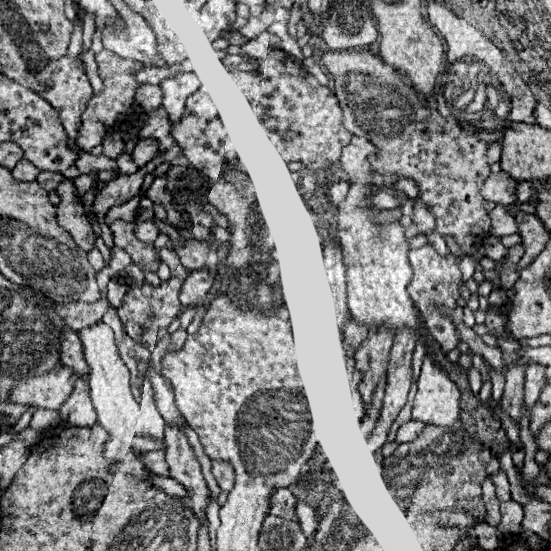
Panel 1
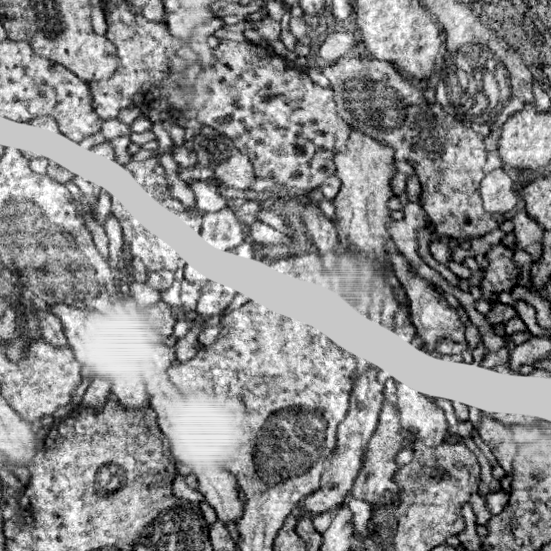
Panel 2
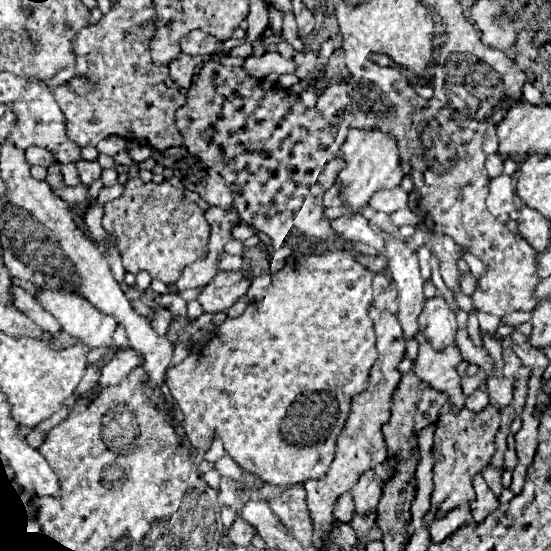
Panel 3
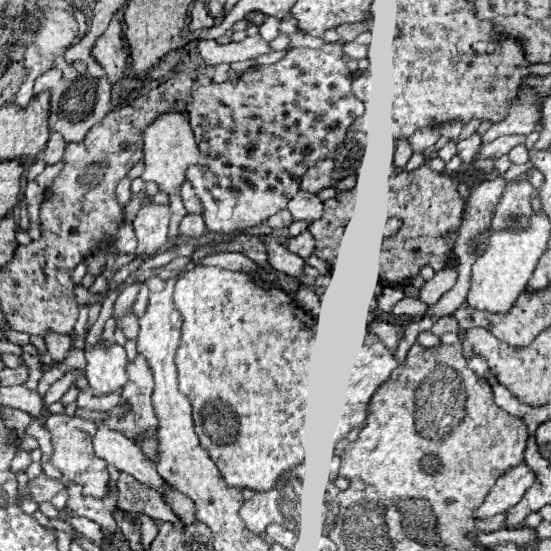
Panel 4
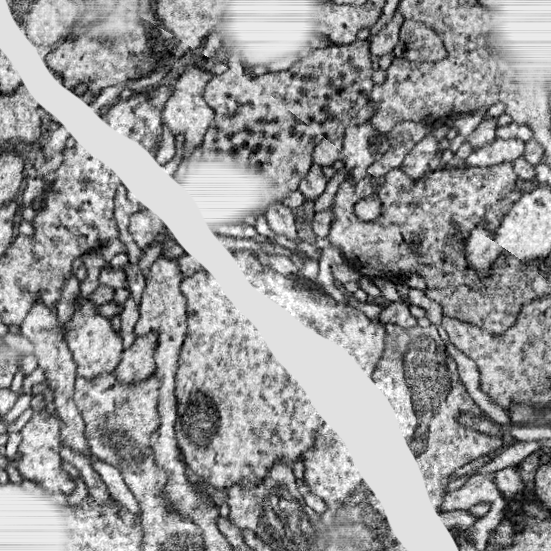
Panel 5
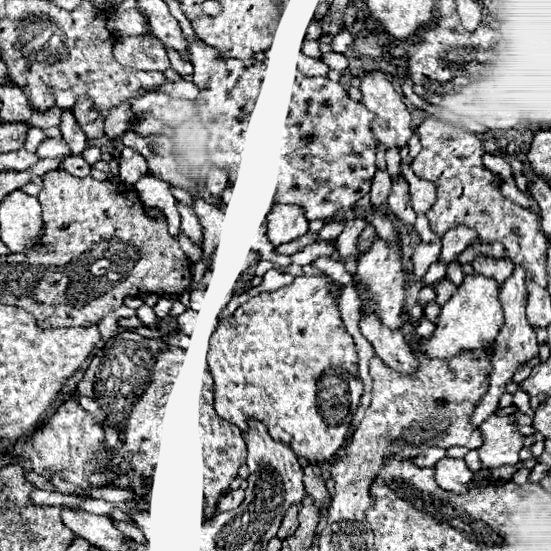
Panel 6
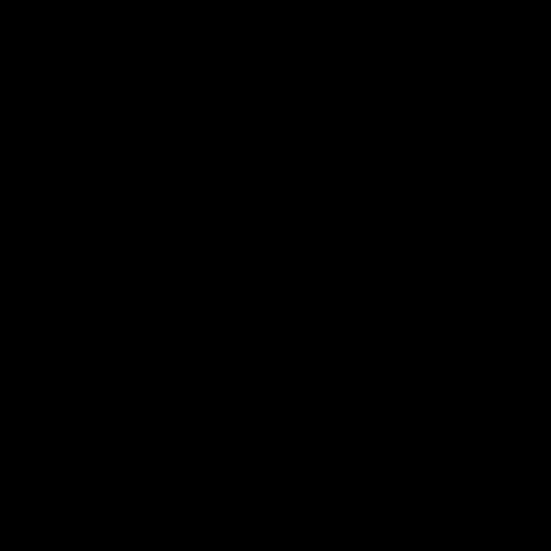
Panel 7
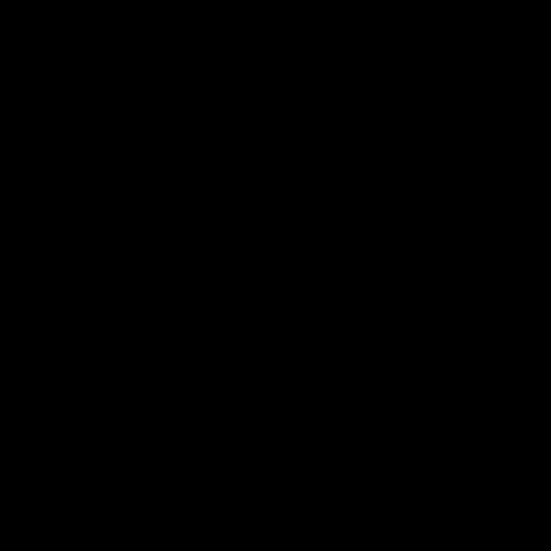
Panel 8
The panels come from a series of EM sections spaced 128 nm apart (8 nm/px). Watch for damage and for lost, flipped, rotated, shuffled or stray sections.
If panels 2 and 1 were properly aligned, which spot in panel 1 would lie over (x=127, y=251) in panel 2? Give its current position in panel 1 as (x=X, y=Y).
(x=116, y=259)

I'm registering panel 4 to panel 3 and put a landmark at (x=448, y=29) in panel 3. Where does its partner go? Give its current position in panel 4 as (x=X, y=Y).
(x=106, y=41)

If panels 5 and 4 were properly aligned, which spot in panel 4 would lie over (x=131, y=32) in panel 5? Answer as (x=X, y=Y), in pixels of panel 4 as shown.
(x=120, y=50)

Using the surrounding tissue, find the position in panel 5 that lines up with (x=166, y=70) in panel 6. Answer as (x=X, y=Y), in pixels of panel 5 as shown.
(x=396, y=60)

